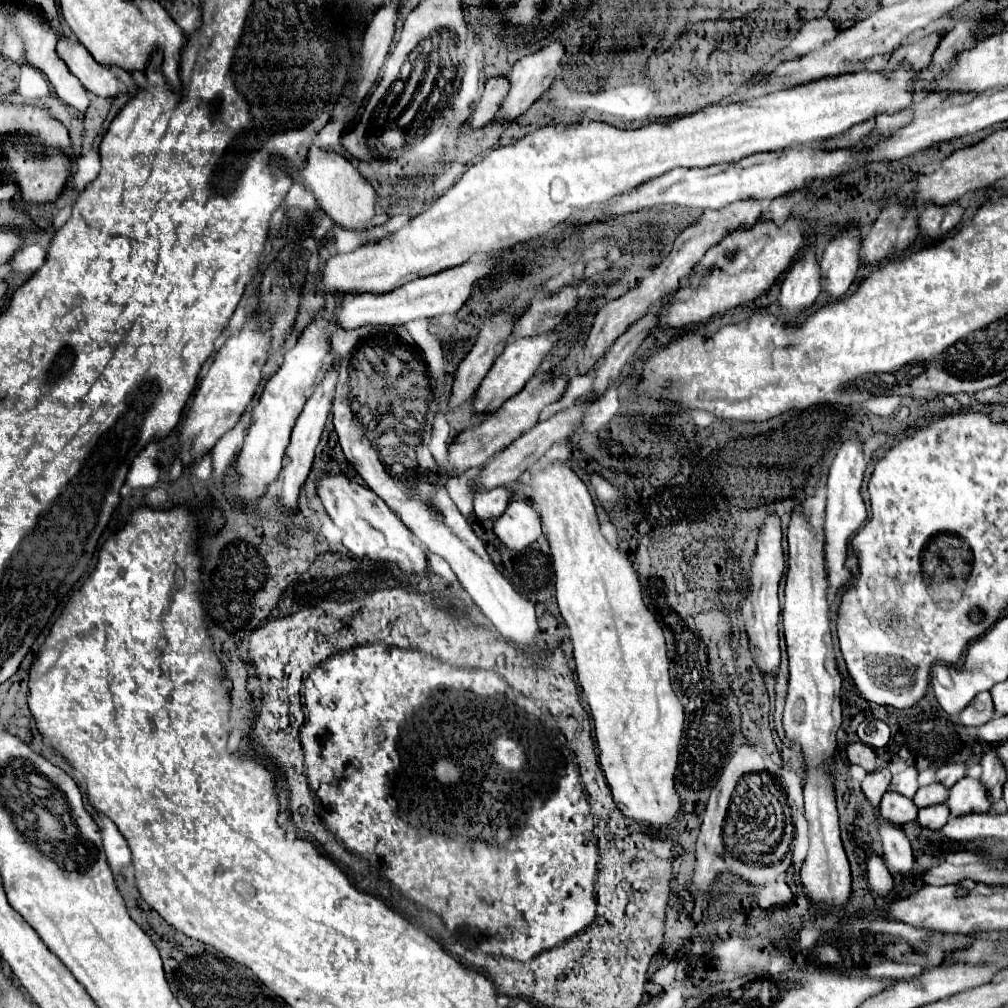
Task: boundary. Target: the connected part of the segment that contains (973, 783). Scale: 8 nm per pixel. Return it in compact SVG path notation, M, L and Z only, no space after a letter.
M964 777L952 787L946 803L950 807L952 817L960 817L966 813L982 813L992 809L984 785L980 783L980 779L972 779L972 777Z

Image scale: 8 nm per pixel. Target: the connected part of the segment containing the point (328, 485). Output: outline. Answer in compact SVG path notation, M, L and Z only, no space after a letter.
M326 471L316 479L316 489L318 489L318 497L324 503L326 513L330 515L334 525L344 533L342 545L348 547L356 557L396 563L404 573L426 571L428 549L412 535L412 531L400 521L400 517L394 515L390 507L382 503L382 499L376 493L372 493L368 487L350 481L344 475Z

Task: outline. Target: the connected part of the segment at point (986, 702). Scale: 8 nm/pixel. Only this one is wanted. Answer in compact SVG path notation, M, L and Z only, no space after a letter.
M980 693L974 697L974 701L958 715L962 725L966 727L980 727L988 723L994 717L994 707L992 707L992 697L990 693Z

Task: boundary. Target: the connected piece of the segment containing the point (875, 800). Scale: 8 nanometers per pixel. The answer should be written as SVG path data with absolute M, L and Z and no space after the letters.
M884 767L884 769L876 769L876 771L868 773L866 779L862 781L862 791L872 801L874 807L878 807L882 795L886 793L886 789L890 785L890 779L892 779L892 773Z

